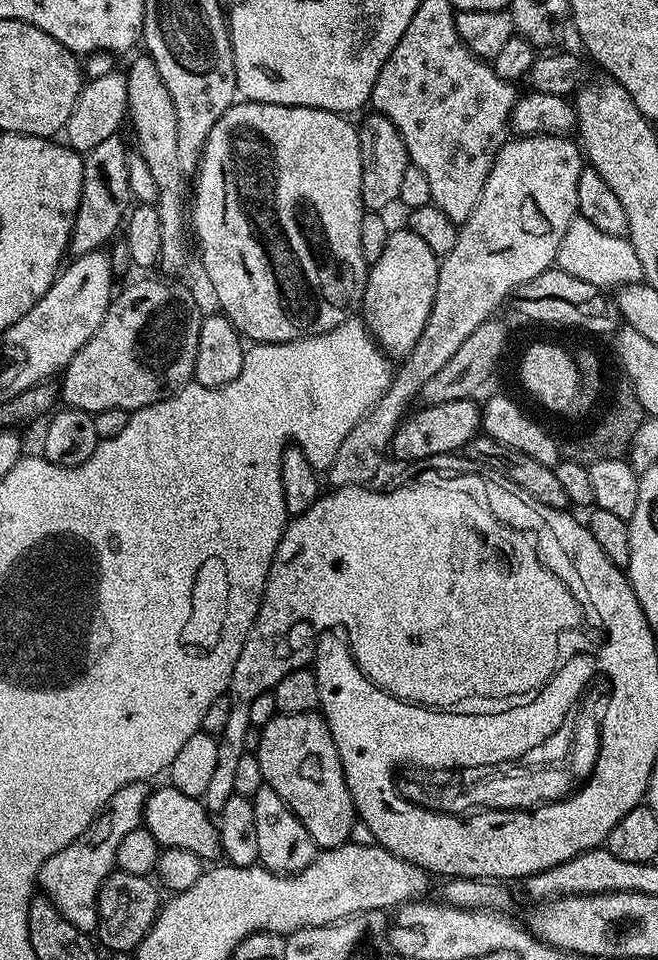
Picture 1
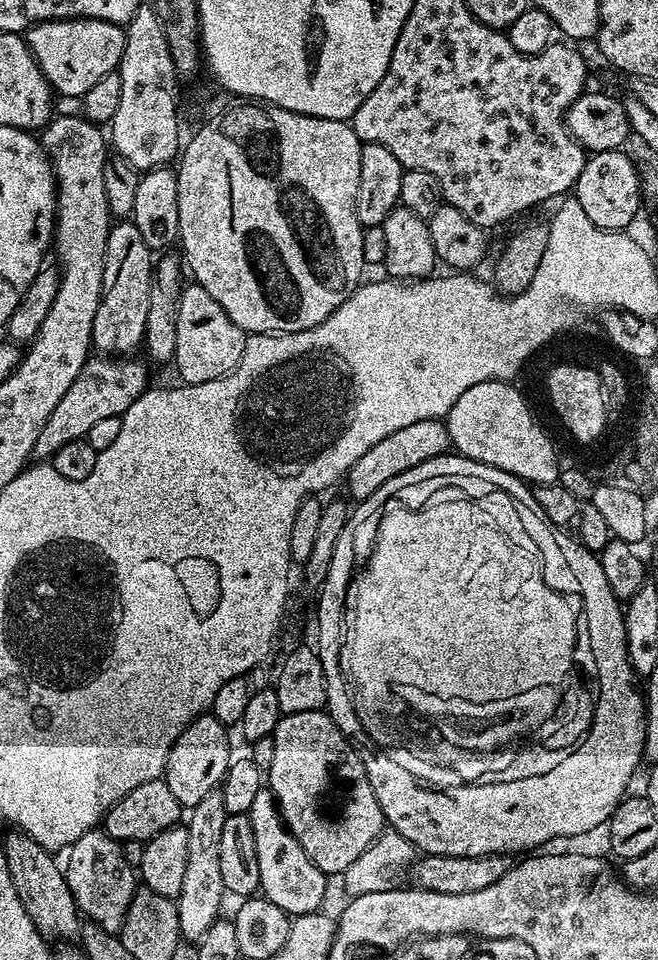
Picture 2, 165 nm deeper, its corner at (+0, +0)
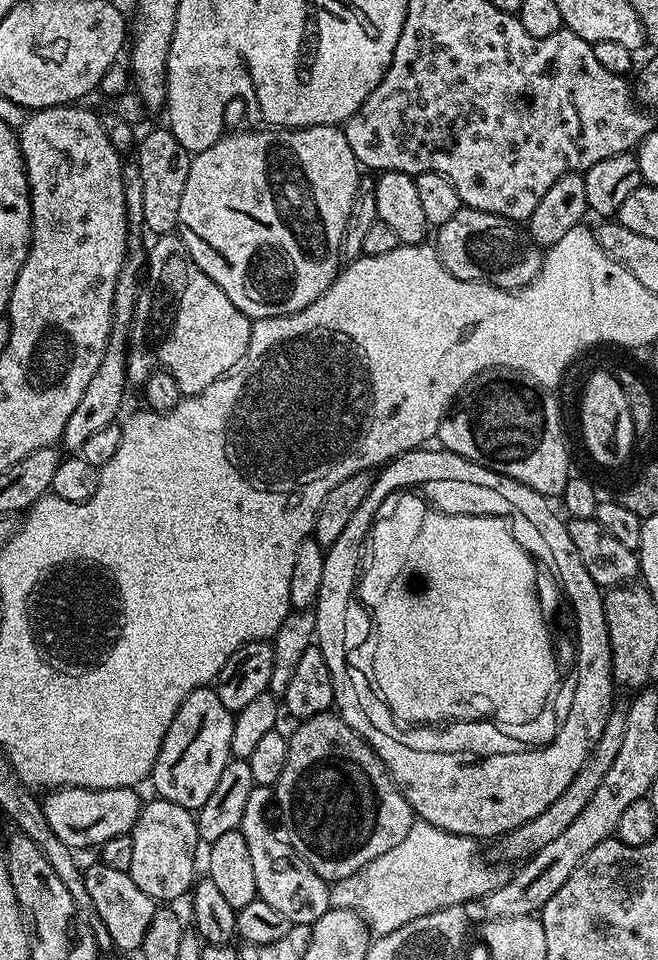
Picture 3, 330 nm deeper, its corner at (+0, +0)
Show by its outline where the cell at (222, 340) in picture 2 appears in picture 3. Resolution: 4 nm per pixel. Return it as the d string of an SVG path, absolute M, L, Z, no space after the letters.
M179 235L161 236L155 242L153 248L147 249L144 279L137 292L132 323L136 326L136 340L140 340L140 344L128 340L128 378L131 383L142 384L160 359L159 367L173 376L181 394L199 396L206 386L221 380L243 360L250 346L252 321L234 306L234 302L230 302L230 298L226 298L226 294L222 294L220 287L214 286L214 282L202 274L202 270L198 270Z

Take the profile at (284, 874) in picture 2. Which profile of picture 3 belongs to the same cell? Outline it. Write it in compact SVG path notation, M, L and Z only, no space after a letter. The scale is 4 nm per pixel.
M255 787L250 790L250 799L246 802L246 810L242 814L242 822L238 831L246 838L246 846L250 846L250 859L254 865L254 882L256 883L256 894L259 899L267 902L274 910L278 910L294 924L310 924L318 922L322 914L326 914L332 907L330 902L329 881L323 880L312 869L299 854L292 849L291 843L287 839L278 837L272 833L272 828L268 825L268 820L264 815L268 812L268 803L271 805L274 800L274 792L271 787Z

